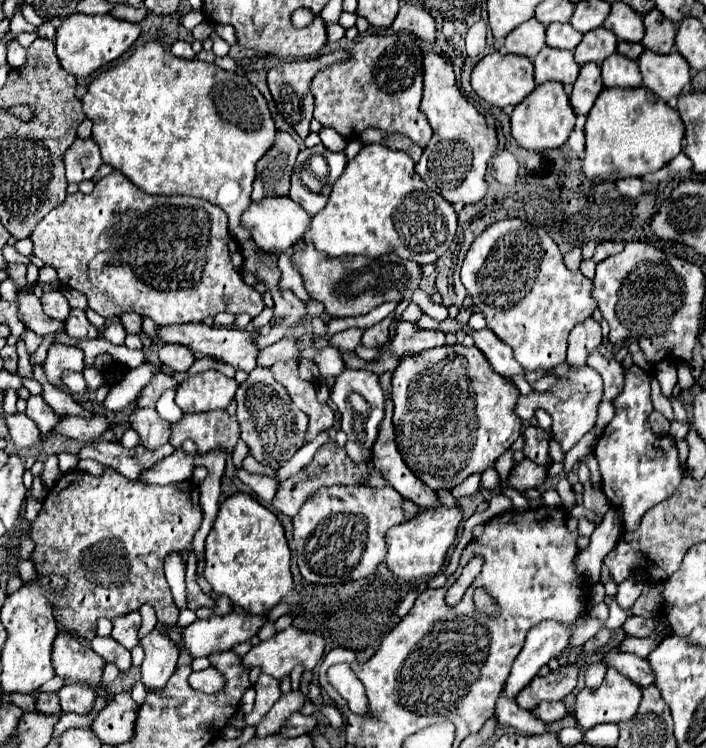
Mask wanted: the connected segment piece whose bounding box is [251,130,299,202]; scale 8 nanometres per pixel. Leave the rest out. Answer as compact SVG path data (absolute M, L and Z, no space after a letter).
M277 130L275 142L269 152L257 162L257 176L253 182L253 200L259 202L265 196L287 196L291 170L295 166L295 158L299 154L299 146L291 134Z

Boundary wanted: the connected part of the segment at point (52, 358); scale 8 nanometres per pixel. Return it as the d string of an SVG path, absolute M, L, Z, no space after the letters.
M61 342L51 344L49 348L49 356L43 364L45 368L45 376L49 376L49 384L57 384L57 388L61 388L63 392L69 392L69 388L65 388L65 384L61 384L61 374L63 370L83 370L83 352L79 348L73 346L65 346Z

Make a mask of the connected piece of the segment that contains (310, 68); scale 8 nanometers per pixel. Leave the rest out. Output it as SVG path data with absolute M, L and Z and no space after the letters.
M339 50L339 52L329 52L329 54L321 54L319 58L309 58L309 60L295 60L295 62L281 62L279 66L271 68L267 74L267 84L269 90L273 94L273 100L277 104L279 114L285 118L285 122L289 122L293 126L293 130L297 132L297 136L301 140L307 138L309 134L309 122L313 118L313 94L309 92L311 80L313 76L321 70L327 68L329 64L335 64L339 60L345 60L347 52Z

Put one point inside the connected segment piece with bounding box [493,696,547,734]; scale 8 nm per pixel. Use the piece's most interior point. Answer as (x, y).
(507, 711)

